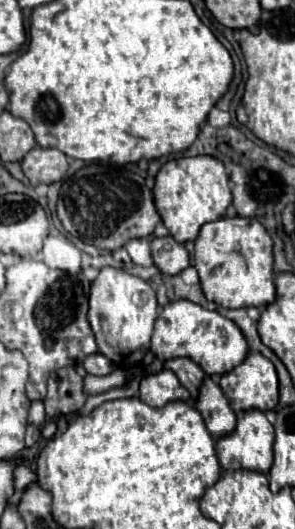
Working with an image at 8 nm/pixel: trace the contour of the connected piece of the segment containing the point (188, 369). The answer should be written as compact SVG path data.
M173 358L173 360L167 360L163 368L171 370L181 380L181 384L189 390L193 400L197 398L197 390L199 390L199 384L201 384L205 372L201 372L201 368L197 368L197 364L193 364L193 360Z

